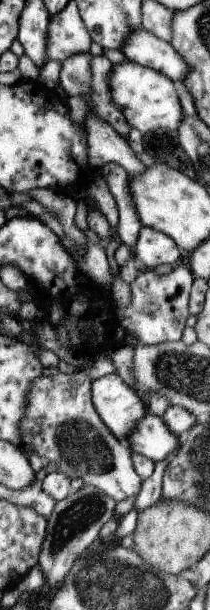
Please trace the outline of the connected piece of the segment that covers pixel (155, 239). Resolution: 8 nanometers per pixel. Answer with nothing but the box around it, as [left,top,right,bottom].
[135,227,180,270]

